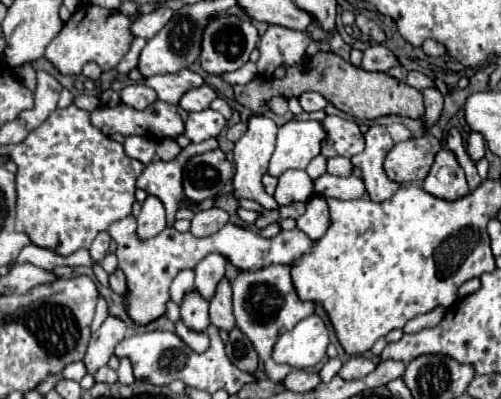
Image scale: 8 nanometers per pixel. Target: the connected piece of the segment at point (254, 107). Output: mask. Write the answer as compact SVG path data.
M320 51L312 59L308 57L306 61L292 65L290 69L286 69L286 75L282 79L260 75L246 85L234 85L236 101L254 113L266 113L268 101L276 95L290 99L290 97L300 97L306 91L320 93L336 109L356 119L378 119L384 115L402 115L402 117L412 117L412 119L424 117L424 101L418 89L408 87L406 83L386 73L370 73L370 71L364 71L362 67L354 67L332 51L328 53Z

